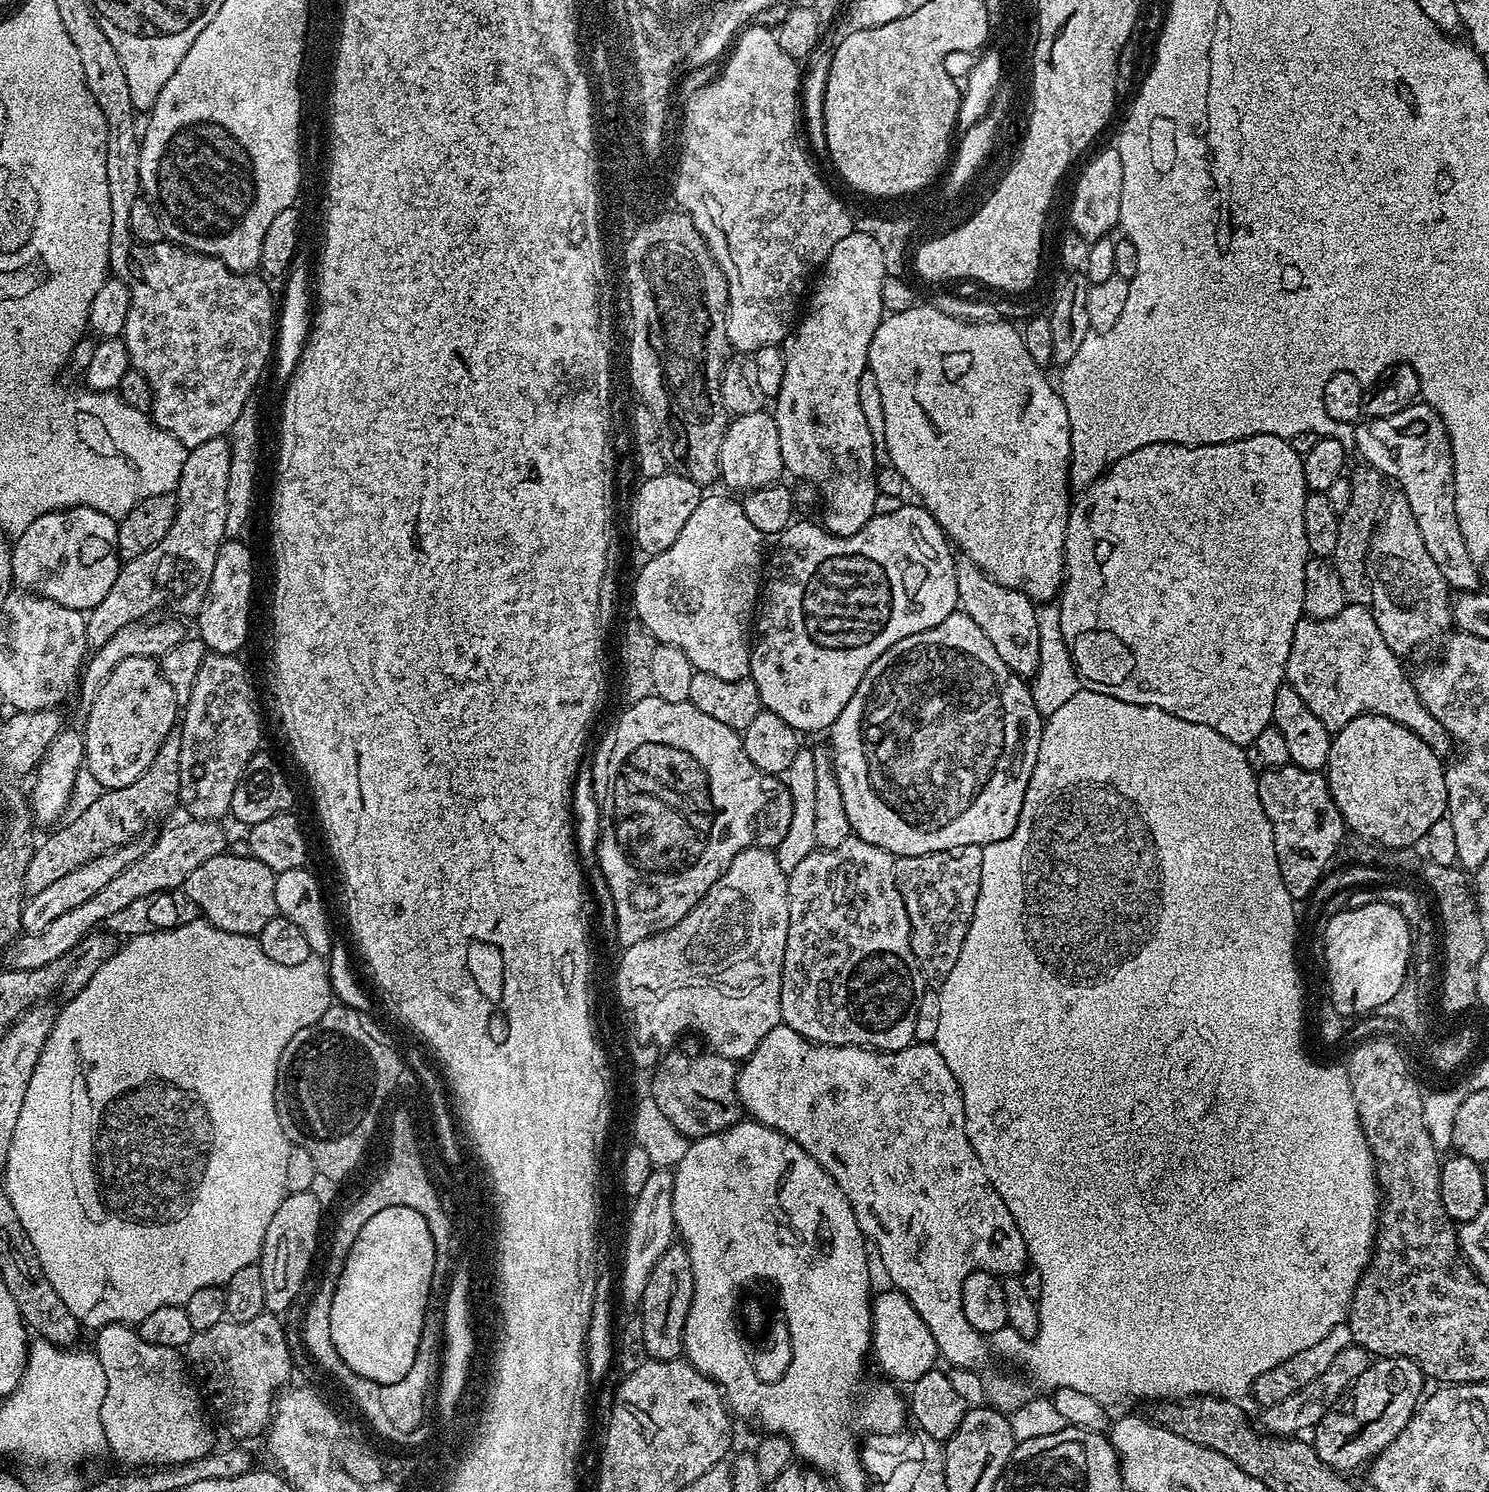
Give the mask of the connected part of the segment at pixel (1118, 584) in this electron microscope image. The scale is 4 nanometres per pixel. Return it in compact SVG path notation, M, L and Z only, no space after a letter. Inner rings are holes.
M1254 434L1241 440L1231 440L1225 444L1201 444L1199 446L1189 446L1186 444L1151 444L1142 446L1126 458L1118 458L1109 466L1102 476L1089 484L1087 488L1075 497L1068 514L1068 525L1066 526L1066 542L1064 543L1064 570L1065 578L1062 585L1062 591L1058 596L1060 606L1060 625L1066 646L1072 655L1072 661L1076 667L1076 673L1080 675L1081 681L1090 686L1091 691L1098 694L1110 694L1122 702L1131 704L1141 704L1147 708L1161 708L1174 718L1182 718L1186 722L1198 722L1202 726L1210 726L1210 730L1218 730L1222 738L1241 746L1255 745L1258 734L1266 730L1266 726L1272 723L1272 711L1274 710L1274 694L1278 694L1280 685L1285 683L1288 670L1288 659L1290 658L1290 646L1294 642L1294 630L1298 622L1304 616L1304 579L1306 578L1306 562L1310 558L1308 547L1306 546L1306 530L1302 523L1302 506L1308 497L1308 487L1304 477L1304 462L1301 453L1295 452L1291 448L1289 441L1282 436L1274 434Z

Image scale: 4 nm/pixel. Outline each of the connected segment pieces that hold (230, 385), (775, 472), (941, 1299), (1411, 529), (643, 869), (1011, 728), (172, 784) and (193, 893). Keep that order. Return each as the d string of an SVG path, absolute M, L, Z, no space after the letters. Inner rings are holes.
M164 243L151 245L147 249L148 257L135 265L136 281L133 279L130 284L132 301L122 339L131 367L146 376L152 387L152 423L178 438L189 450L210 439L227 437L235 419L253 399L252 391L263 378L264 367L268 359L273 359L277 347L278 304L272 301L267 279L232 272L218 258Z
M762 411L735 417L726 430L719 461L719 479L725 480L732 488L751 490L777 483L785 475L786 469L782 462L782 442L775 415Z
M783 1022L776 1025L774 1030L770 1030L770 1034L766 1034L766 1038L762 1038L762 1042L756 1047L755 1052L743 1061L742 1067L739 1069L736 1077L736 1093L740 1095L740 1102L745 1113L748 1112L753 1121L764 1125L765 1128L774 1128L777 1132L781 1132L783 1136L788 1136L792 1140L798 1142L798 1146L802 1146L802 1150L806 1154L810 1154L816 1161L825 1168L834 1178L834 1182L846 1194L846 1198L850 1202L850 1206L854 1210L854 1218L858 1222L861 1232L874 1246L878 1246L878 1254L882 1254L882 1262L886 1262L886 1274L890 1274L895 1291L902 1293L908 1301L914 1306L914 1310L918 1310L918 1314L922 1318L922 1322L926 1322L926 1326L930 1326L930 1334L934 1334L934 1342L936 1343L936 1351L941 1357L944 1356L949 1360L953 1369L967 1368L979 1369L979 1364L984 1360L984 1340L985 1337L981 1333L974 1330L974 1326L970 1326L964 1322L964 1311L962 1310L962 1284L964 1279L972 1272L990 1272L997 1278L1005 1278L1004 1276L1015 1277L1017 1274L1023 1273L1029 1267L1028 1247L1022 1238L1022 1234L1018 1230L1018 1226L1014 1222L1014 1218L1010 1214L1010 1210L1006 1206L1006 1202L1002 1202L1002 1198L994 1190L994 1186L990 1186L990 1178L986 1178L986 1170L982 1170L982 1162L978 1158L978 1154L974 1154L974 1146L970 1146L970 1138L966 1134L966 1110L964 1109L964 1096L960 1092L958 1082L954 1078L954 1074L950 1074L950 1066L946 1066L946 1058L942 1058L942 1054L936 1049L935 1043L918 1044L911 1043L907 1048L898 1050L897 1052L877 1052L871 1048L853 1048L851 1046L841 1046L839 1044L818 1044L808 1040L804 1036L799 1036L794 1030L790 1030L790 1026L786 1026Z
M1396 494L1393 500L1391 497L1387 501L1376 531L1372 533L1368 551L1368 577L1372 583L1372 617L1378 622L1378 630L1382 630L1382 638L1386 638L1386 646L1390 646L1390 650L1394 650L1397 656L1407 657L1407 652L1412 652L1431 640L1439 641L1449 631L1447 628L1453 627L1449 586L1442 578L1434 558L1430 558L1430 553L1426 551L1418 522L1414 522L1414 514L1402 494Z
M655 694L642 698L639 708L632 708L628 716L624 716L624 724L620 724L620 744L616 744L616 756L612 760L612 797L614 797L614 814L612 820L607 820L599 829L600 832L600 872L604 875L604 880L608 883L607 894L610 901L620 910L617 915L620 920L618 933L622 938L627 938L638 942L648 932L653 936L655 932L664 932L670 926L674 926L694 906L704 897L718 882L721 874L734 862L734 858L744 848L755 847L775 850L786 838L786 832L790 826L794 806L792 805L792 795L787 783L779 775L771 772L760 772L754 762L744 749L744 742L741 733L735 728L725 726L722 722L702 714L688 702L666 702L658 698Z
M957 610L952 615L947 616L942 622L938 622L938 626L934 626L928 630L928 656L887 656L886 654L882 654L870 666L866 680L866 691L855 692L852 695L850 702L846 702L842 714L838 714L838 718L832 723L830 729L833 744L831 744L831 753L832 759L836 762L836 777L839 780L843 801L846 805L846 816L850 818L850 826L852 827L855 839L870 842L882 850L891 852L893 857L896 858L901 856L921 856L922 854L941 852L942 850L954 850L954 846L970 846L971 844L983 846L993 844L999 840L1005 840L1018 826L1018 818L1022 814L1022 802L1026 798L1026 786L1030 786L1030 774L1034 774L1034 762L1038 762L1038 746L1042 738L1042 730L1044 729L1044 720L1040 715L1040 711L1034 706L1032 690L1026 683L1025 677L1016 676L1015 673L1008 669L1006 663L1002 662L1001 658L998 658L998 653L994 650L994 646L990 644L990 639L986 638L986 634L978 628L978 623L974 622L968 615L965 615L963 611Z
M173 730L162 742L154 762L130 786L109 788L101 791L97 800L92 800L65 828L57 827L53 836L39 841L30 858L30 866L24 875L24 891L29 897L42 894L46 886L54 886L58 878L66 878L78 866L90 862L125 844L139 841L140 835L155 820L160 820L180 799L180 747L182 738L179 731Z
M223 854L206 859L196 870L189 872L182 889L199 908L199 915L215 928L230 934L259 937L262 926L278 913L274 898L276 873L253 856L234 857Z

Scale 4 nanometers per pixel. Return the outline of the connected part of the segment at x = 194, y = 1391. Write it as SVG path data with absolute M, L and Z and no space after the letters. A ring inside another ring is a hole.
M105 1324L95 1336L94 1353L106 1374L101 1424L107 1451L112 1451L124 1464L146 1464L144 1466L190 1462L213 1451L212 1428L204 1421L197 1385L190 1379L185 1357L177 1349L154 1346L143 1340L135 1327L127 1324Z

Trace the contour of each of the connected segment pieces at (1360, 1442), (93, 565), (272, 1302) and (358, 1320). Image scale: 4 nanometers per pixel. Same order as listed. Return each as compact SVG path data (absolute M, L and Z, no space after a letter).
M1385 1356L1373 1359L1371 1362L1373 1364L1349 1386L1348 1393L1340 1401L1338 1399L1335 1401L1333 1408L1320 1419L1314 1429L1314 1435L1316 1435L1314 1447L1318 1458L1326 1467L1341 1474L1352 1474L1348 1472L1362 1467L1363 1464L1364 1467L1371 1465L1377 1454L1386 1446L1390 1446L1390 1442L1394 1442L1398 1438L1398 1434L1402 1434L1406 1422L1410 1422L1412 1413L1416 1411L1425 1395L1426 1377L1424 1371L1410 1358Z
M61 508L58 512L42 514L21 536L15 537L12 544L12 579L23 591L44 596L62 606L81 610L91 610L110 594L110 586L118 578L122 567L119 552L116 550L118 534L117 521L93 508Z
M315 1191L285 1195L278 1210L274 1210L274 1218L270 1218L270 1226L266 1226L266 1238L262 1242L258 1263L262 1270L263 1291L266 1293L264 1307L269 1313L283 1314L304 1288L304 1279L312 1268L316 1243L320 1240L320 1207L322 1201Z
M388 1206L362 1227L350 1246L342 1274L336 1279L334 1306L330 1306L330 1334L345 1369L348 1367L364 1380L373 1380L376 1386L395 1384L405 1377L414 1364L424 1316L428 1313L436 1253L426 1218L408 1206Z

